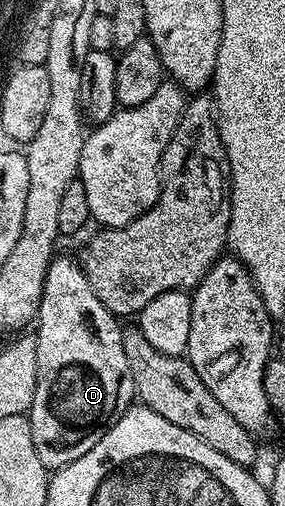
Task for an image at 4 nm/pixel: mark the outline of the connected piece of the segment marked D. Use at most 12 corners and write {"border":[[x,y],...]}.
{"border":[[55,256],[36,318],[36,455],[88,455],[135,396],[119,318]]}

